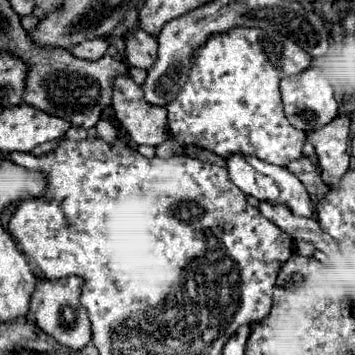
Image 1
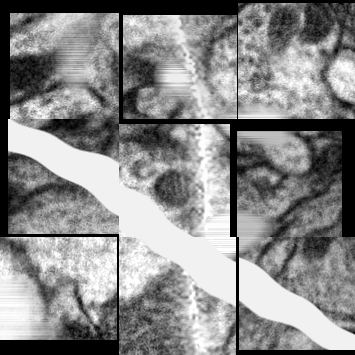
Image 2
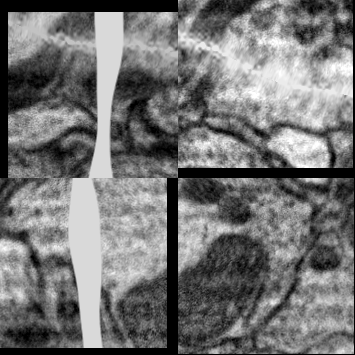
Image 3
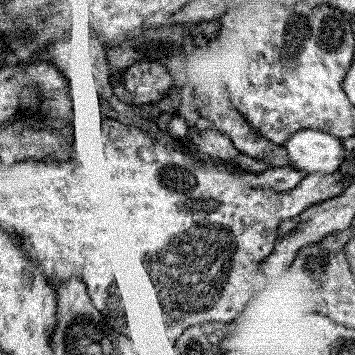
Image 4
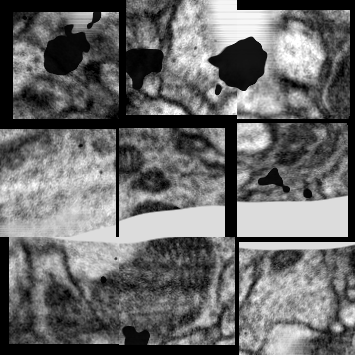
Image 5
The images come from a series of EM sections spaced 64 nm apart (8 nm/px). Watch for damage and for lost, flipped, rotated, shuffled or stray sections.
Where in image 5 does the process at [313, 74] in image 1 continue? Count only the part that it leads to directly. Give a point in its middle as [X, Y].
[300, 53]

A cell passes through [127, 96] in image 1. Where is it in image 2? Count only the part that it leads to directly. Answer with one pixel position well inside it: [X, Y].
[158, 102]

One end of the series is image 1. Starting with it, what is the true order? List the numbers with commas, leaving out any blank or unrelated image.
1, 3, 5, 2, 4

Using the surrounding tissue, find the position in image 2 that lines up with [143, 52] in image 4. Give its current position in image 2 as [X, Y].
[149, 74]

